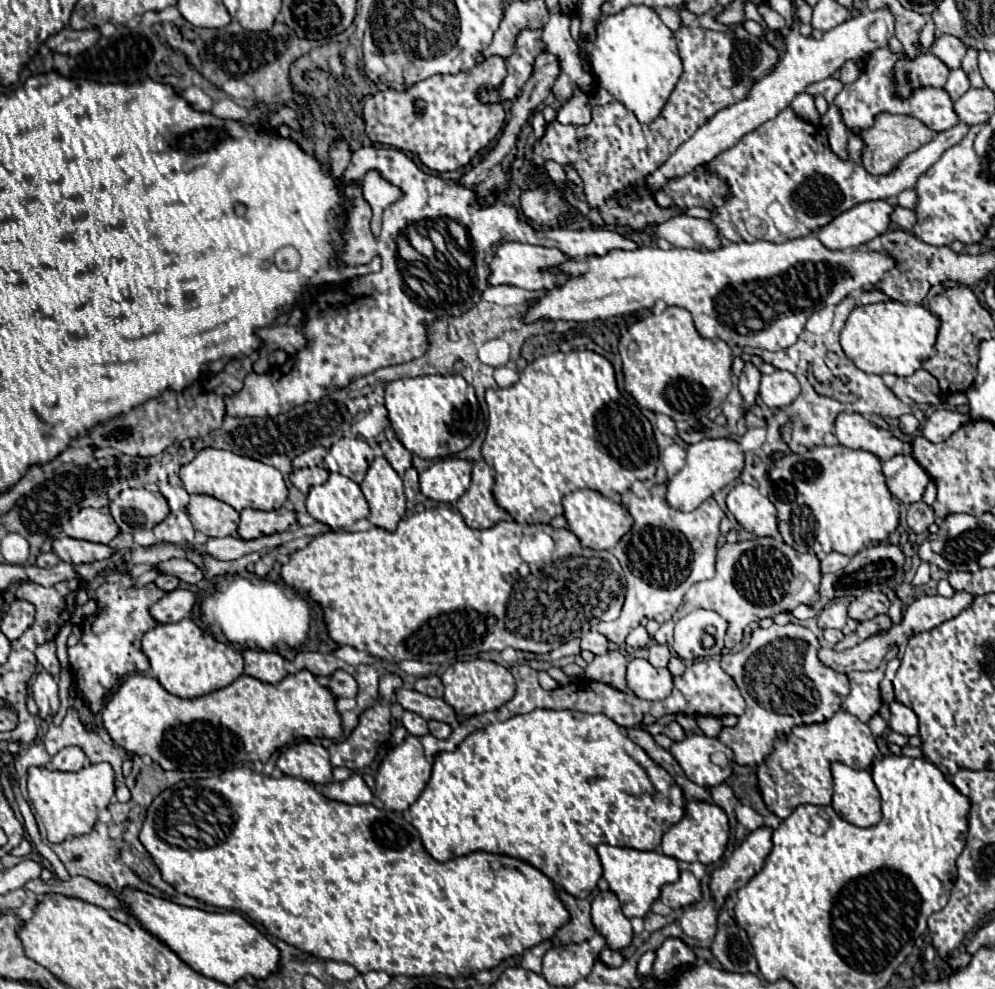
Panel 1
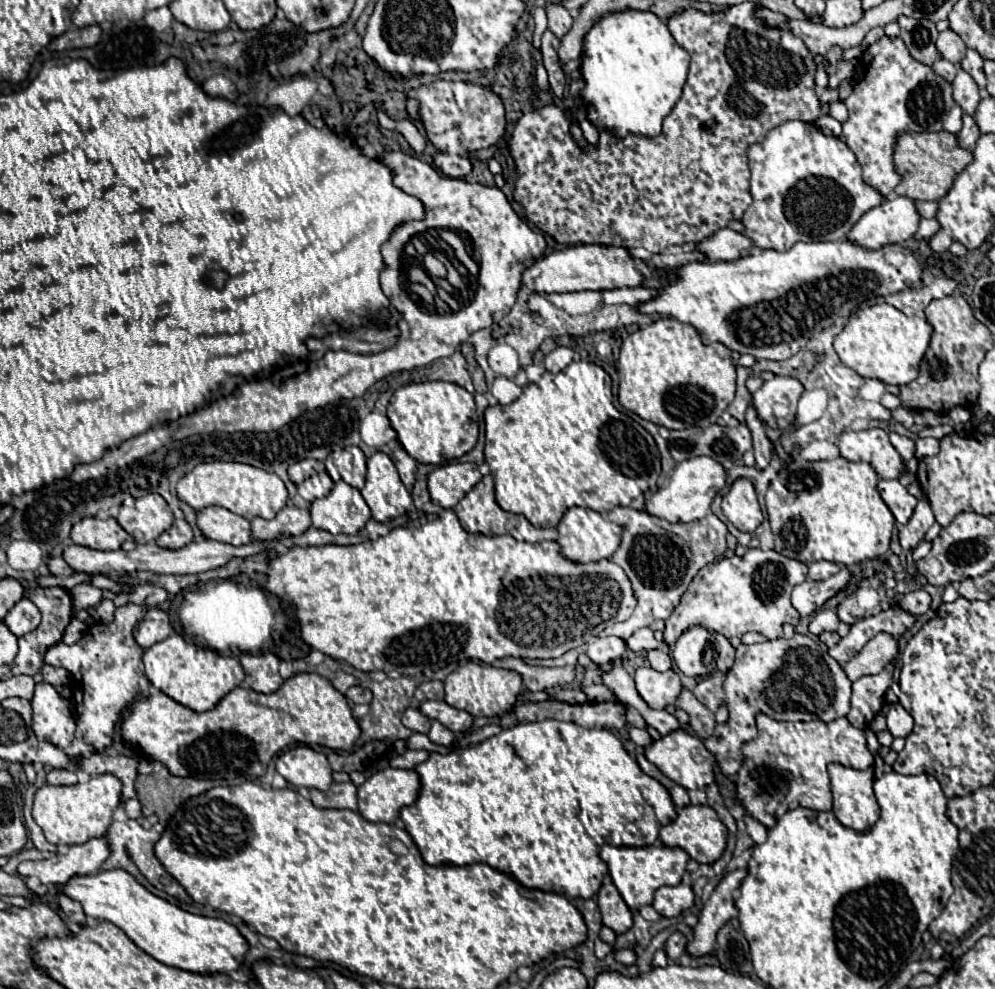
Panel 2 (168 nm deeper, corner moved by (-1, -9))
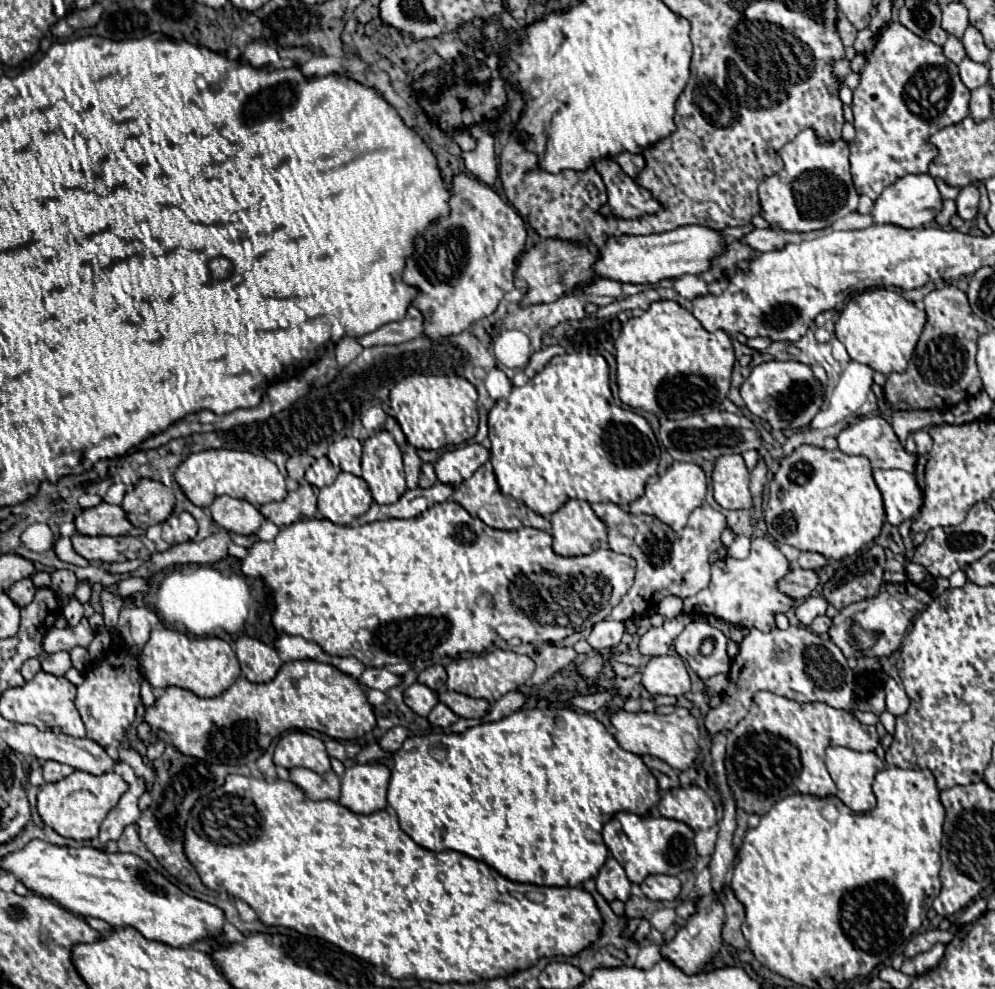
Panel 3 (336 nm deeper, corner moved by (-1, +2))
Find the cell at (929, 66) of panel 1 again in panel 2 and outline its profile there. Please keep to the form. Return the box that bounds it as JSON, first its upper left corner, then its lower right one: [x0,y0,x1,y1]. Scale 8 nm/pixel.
[933,58,957,80]

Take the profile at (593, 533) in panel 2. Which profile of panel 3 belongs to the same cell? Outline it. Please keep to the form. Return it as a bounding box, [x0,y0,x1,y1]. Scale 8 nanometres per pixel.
[551,499,607,555]

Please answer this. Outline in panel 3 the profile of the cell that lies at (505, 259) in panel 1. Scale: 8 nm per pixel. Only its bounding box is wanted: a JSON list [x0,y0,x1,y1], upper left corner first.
[593,225,725,285]

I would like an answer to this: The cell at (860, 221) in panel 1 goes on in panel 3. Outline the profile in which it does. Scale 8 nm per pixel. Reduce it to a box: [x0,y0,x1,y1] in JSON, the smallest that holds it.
[871,175,941,229]

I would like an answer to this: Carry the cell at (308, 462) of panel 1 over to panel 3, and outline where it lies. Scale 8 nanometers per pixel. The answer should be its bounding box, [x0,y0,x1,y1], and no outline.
[287,455,315,481]

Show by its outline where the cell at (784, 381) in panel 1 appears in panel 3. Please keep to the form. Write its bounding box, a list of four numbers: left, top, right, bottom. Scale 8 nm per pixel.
[741,361,823,429]

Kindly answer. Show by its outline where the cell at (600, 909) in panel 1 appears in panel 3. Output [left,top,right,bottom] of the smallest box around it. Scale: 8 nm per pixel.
[595,857,631,903]

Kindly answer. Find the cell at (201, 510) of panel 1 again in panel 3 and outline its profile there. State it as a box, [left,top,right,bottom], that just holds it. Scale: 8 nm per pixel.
[209,495,263,535]

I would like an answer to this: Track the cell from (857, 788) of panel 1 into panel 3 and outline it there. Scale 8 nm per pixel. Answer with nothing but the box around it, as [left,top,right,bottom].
[825,747,883,813]

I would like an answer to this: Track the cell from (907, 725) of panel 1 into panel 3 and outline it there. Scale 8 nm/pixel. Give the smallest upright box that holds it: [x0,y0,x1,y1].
[883,677,909,717]

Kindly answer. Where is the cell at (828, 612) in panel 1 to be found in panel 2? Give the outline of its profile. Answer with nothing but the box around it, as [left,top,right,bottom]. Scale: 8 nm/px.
[809,610,839,636]

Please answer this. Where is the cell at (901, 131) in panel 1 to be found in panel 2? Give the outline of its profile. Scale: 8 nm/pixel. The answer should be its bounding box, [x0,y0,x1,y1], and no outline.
[895,132,973,200]

